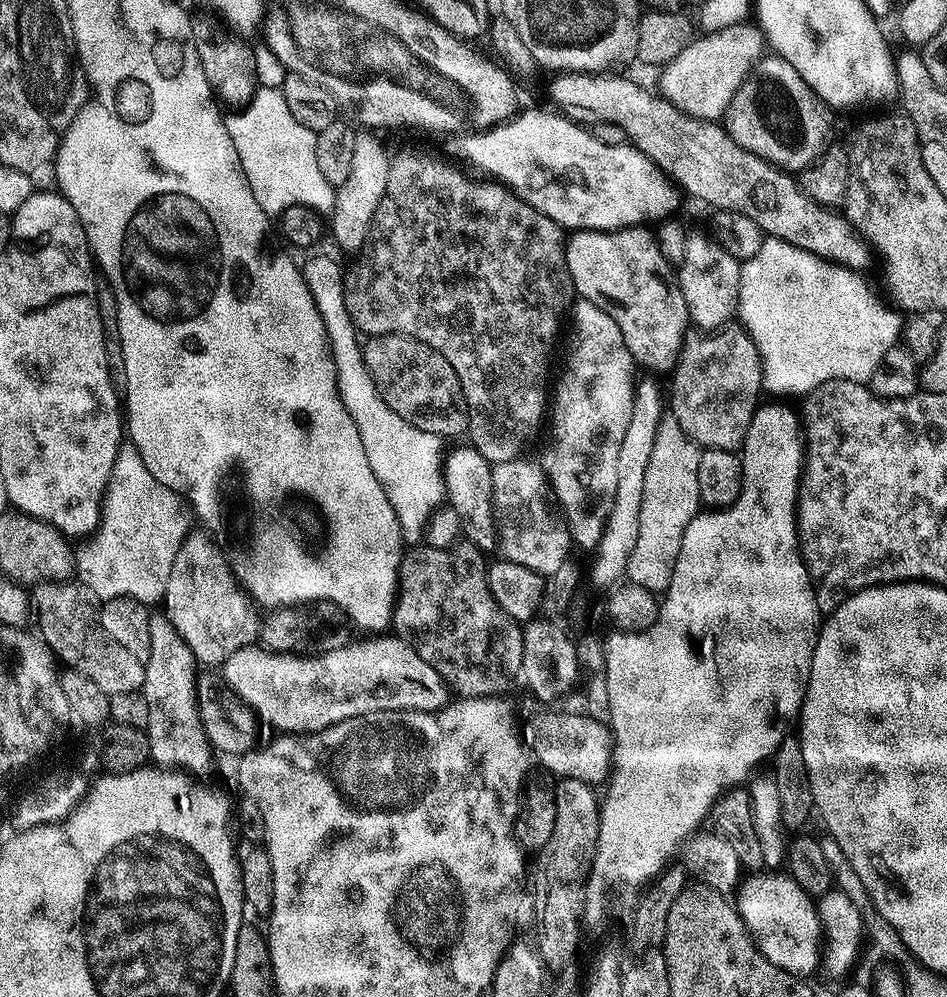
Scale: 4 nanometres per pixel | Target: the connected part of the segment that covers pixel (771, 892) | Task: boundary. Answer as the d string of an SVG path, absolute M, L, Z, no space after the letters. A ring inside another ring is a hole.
M768 870L763 874L765 876L752 876L744 885L739 885L740 921L744 923L756 947L767 960L774 962L774 966L794 976L808 978L816 968L816 942L822 934L817 905L791 875L776 870Z

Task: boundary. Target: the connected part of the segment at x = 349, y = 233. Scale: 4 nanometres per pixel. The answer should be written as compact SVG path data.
M368 130L355 133L354 158L350 158L350 172L346 174L346 182L342 182L336 189L334 206L330 213L332 219L332 236L336 244L344 252L355 253L368 238L368 231L374 220L378 202L386 192L386 178L388 177L389 161L384 160L380 153L380 140Z

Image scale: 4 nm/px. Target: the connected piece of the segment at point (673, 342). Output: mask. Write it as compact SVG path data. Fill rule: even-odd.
M637 226L635 228L617 228L615 232L595 232L594 230L586 230L581 228L573 231L571 235L564 241L564 257L566 258L566 266L568 273L572 279L572 287L575 295L581 300L590 302L594 306L598 306L598 310L602 310L606 314L610 314L610 318L618 324L618 330L622 332L622 338L626 342L626 346L630 350L633 361L637 365L640 364L644 368L649 368L652 372L664 372L664 374L671 373L672 369L676 367L676 359L680 357L680 345L690 328L689 316L686 308L686 302L681 299L680 291L674 283L673 277L668 277L670 265L664 260L662 252L659 250L658 242L655 235L644 226Z

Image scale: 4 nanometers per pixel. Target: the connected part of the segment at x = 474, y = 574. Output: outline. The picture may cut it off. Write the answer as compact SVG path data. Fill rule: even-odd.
M457 542L450 548L430 548L427 546L416 546L411 550L405 551L400 561L400 581L396 583L396 599L392 606L391 631L399 636L401 640L407 642L411 648L422 658L422 662L427 662L444 679L444 683L457 697L460 698L490 698L495 694L502 694L506 688L512 684L512 679L520 676L522 666L522 654L524 653L524 629L498 602L494 602L494 594L490 594L488 585L488 564L486 563L485 553L473 544L467 542Z

